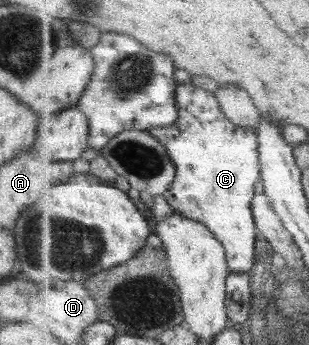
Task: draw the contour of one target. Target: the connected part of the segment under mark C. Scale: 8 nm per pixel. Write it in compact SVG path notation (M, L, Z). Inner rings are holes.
M190 80L189 83L177 83L177 106L179 106L179 117L177 121L172 126L169 127L159 127L157 129L151 129L149 134L155 136L169 152L171 160L175 162L177 166L177 175L175 175L175 181L171 185L171 189L164 193L164 197L168 200L170 205L173 207L173 210L177 214L183 214L185 218L192 218L195 221L200 221L202 225L208 227L209 230L215 235L215 238L218 241L221 241L221 244L225 247L228 257L228 267L231 273L249 273L255 265L255 243L257 243L257 225L254 219L252 202L255 198L255 183L262 179L261 171L261 162L260 162L260 137L258 136L257 127L244 127L237 125L227 117L224 109L221 107L220 101L217 99L216 93L213 93L207 89L201 89L200 86L197 86L192 83Z

